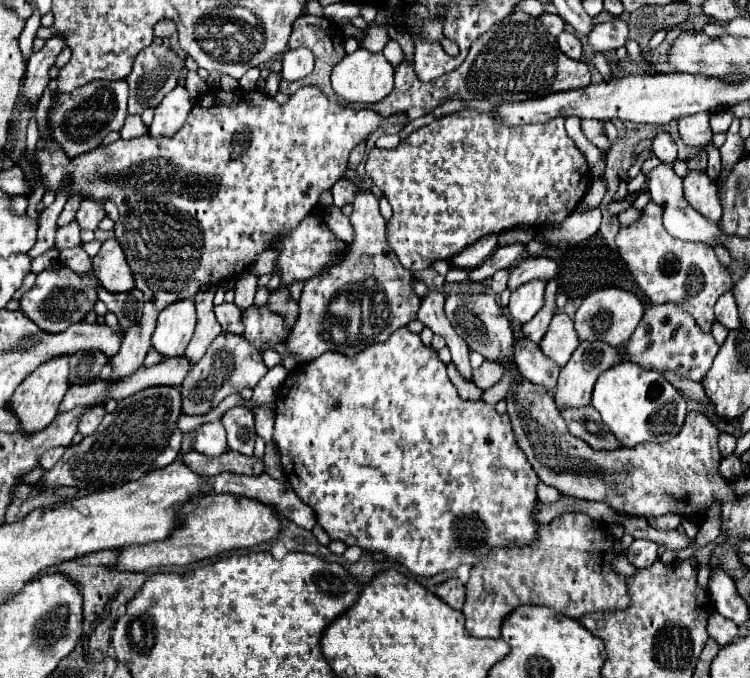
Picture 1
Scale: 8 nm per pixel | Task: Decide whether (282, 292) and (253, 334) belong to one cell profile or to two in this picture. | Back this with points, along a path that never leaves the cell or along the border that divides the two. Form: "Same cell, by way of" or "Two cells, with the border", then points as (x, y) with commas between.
Two cells, with the border (266, 305), (269, 306), (272, 310), (276, 310), (277, 313), (284, 314), (286, 322), (288, 322), (288, 324), (292, 326)

